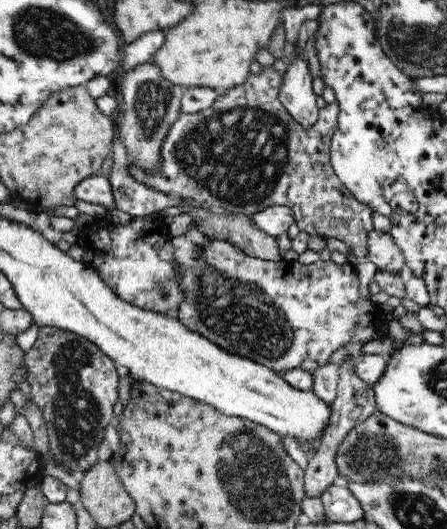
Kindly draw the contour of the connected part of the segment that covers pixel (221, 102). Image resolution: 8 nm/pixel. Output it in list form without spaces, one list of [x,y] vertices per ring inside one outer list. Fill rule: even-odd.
[[[287,42],[282,58],[276,59],[272,66],[264,67],[259,75],[250,73],[242,84],[219,91],[214,106],[193,114],[182,113],[168,128],[168,134],[162,140],[160,162],[154,166],[154,170],[148,172],[140,168],[130,157],[126,164],[128,173],[150,189],[190,198],[221,211],[251,216],[268,206],[289,206],[295,214],[295,223],[300,231],[310,236],[341,240],[355,250],[356,257],[367,259],[368,232],[374,229],[373,210],[352,196],[331,166],[330,145],[331,136],[338,126],[338,103],[327,104],[320,109],[320,119],[314,126],[304,129],[290,117],[288,110],[279,101],[285,72],[296,54],[296,45]]]

